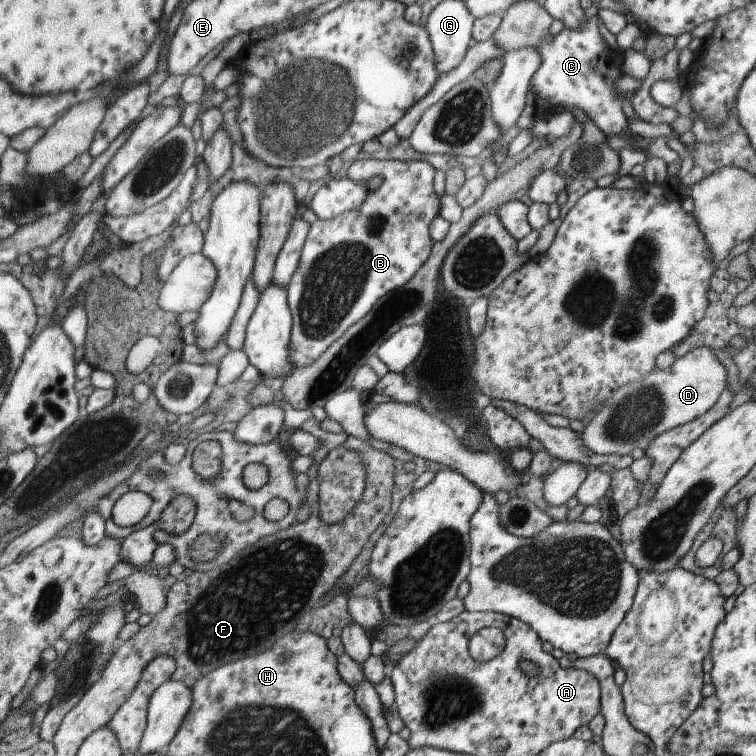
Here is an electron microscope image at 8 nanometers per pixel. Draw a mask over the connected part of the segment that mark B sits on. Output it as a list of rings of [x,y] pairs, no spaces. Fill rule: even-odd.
[[[361,155],[355,161],[352,162],[348,168],[347,176],[355,181],[369,181],[372,177],[380,177],[381,185],[375,190],[368,193],[366,200],[360,204],[359,208],[355,211],[346,211],[338,216],[332,217],[331,219],[320,220],[316,219],[309,226],[309,233],[307,234],[301,257],[299,260],[298,268],[296,272],[290,278],[290,282],[287,284],[287,301],[293,323],[291,326],[291,335],[288,343],[288,356],[291,360],[291,365],[294,369],[308,366],[312,364],[324,351],[335,341],[340,338],[341,334],[344,334],[350,326],[355,322],[358,322],[361,318],[366,316],[366,313],[372,308],[372,305],[388,292],[393,291],[398,286],[406,285],[407,282],[414,276],[414,273],[427,261],[430,256],[431,248],[433,247],[434,241],[429,233],[431,222],[439,214],[441,207],[441,198],[437,195],[437,192],[433,187],[433,180],[436,174],[436,169],[426,161],[400,161],[400,160],[379,160],[372,159]]]

